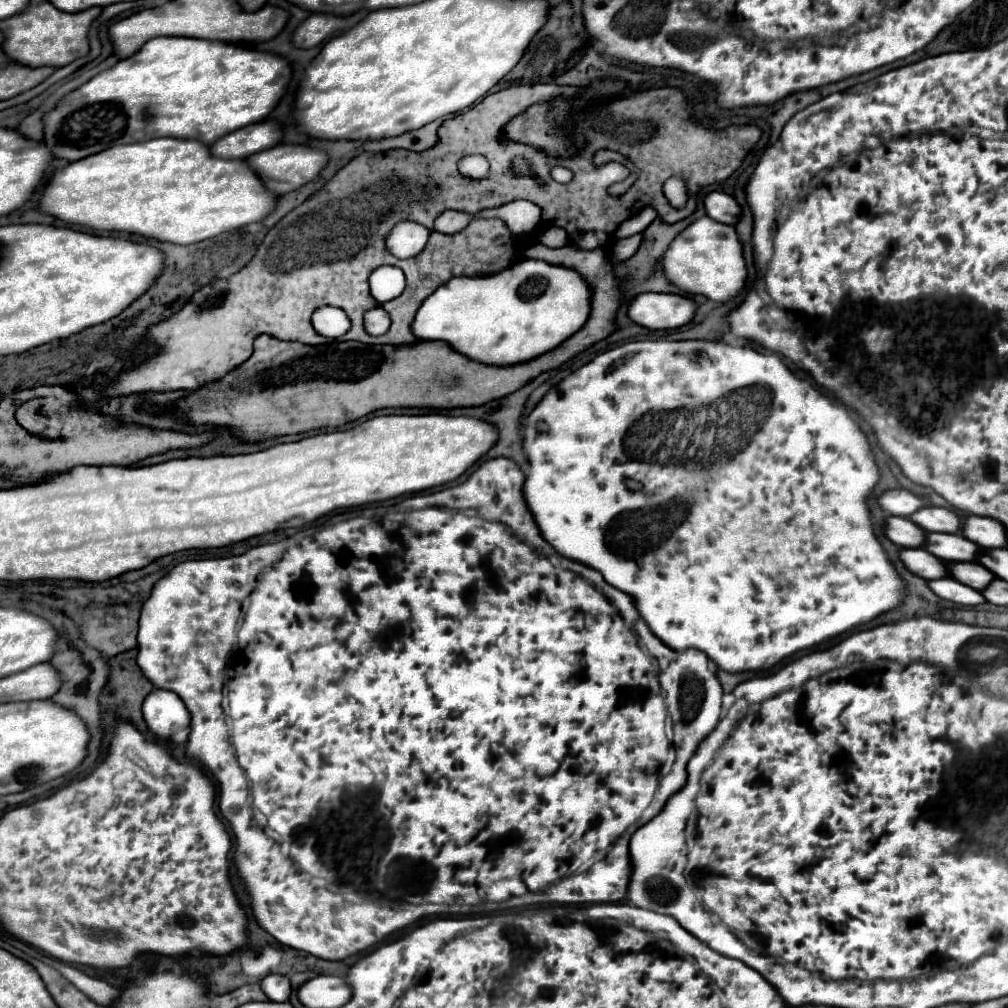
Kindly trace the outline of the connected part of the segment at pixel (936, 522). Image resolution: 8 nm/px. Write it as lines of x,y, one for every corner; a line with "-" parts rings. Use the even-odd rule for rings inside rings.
943,507
921,509
913,513
911,521
929,533
961,533
963,529
963,519
955,511

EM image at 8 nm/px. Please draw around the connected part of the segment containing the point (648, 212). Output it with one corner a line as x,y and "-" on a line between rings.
645,207
641,213
637,213
637,217
631,217
627,219
617,231
615,231
615,237
617,239
625,239
625,237
631,237
635,233
643,233
657,217
657,211
653,211
653,207

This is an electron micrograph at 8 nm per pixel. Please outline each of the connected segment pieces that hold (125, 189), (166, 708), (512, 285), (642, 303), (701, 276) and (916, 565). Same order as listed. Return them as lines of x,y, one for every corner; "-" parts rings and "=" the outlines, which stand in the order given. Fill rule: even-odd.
165,137
133,145
115,145
55,171
43,191
41,209
67,223
91,225
105,231
141,233
159,241
191,245
259,223
277,209
277,203
279,195
267,189
263,179
257,177
245,159
219,159
211,155
211,147
203,141
=
155,689
149,693
143,703
143,719
157,739
175,745
183,745
191,731
191,715
173,691
=
523,259
497,275
453,277
423,301
411,331
417,339
447,341
459,353
489,365
529,361
577,333
590,315
590,287
581,276
566,270
541,259
=
641,293
629,307
629,317
649,329
677,329
687,325
699,305
685,295
675,293
=
711,217
697,219
673,239
663,255
663,271
667,279
687,295
705,295
719,303
735,299
747,285
747,263
737,229
717,223
=
903,549
901,551
901,561
905,563
905,567
923,577
923,579
945,579
951,577
949,567
945,561
941,561
939,557
935,557
933,553
925,551
925,549

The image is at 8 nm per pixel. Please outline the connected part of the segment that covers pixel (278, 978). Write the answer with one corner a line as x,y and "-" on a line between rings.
277,973
267,975
261,981
261,989
271,1001
289,1001
291,997
291,981
287,975
277,975

